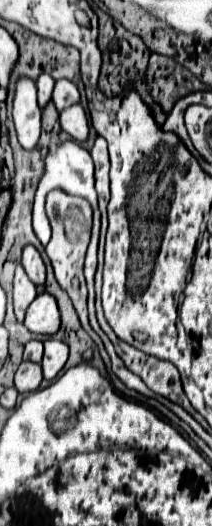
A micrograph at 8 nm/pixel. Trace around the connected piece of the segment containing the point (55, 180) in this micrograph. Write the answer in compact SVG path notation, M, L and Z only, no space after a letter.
M65 141L65 143L55 145L55 147L49 149L49 153L45 157L45 173L39 179L39 185L37 185L37 191L35 191L35 205L33 205L33 229L35 229L35 235L39 237L39 241L43 245L47 245L49 239L51 239L51 227L49 227L49 221L45 219L45 215L41 215L41 203L45 201L47 193L55 187L61 187L63 191L67 191L71 195L87 199L93 207L95 223L97 223L99 209L97 209L97 193L95 193L95 187L93 187L93 159L91 159L89 151L83 149L77 141Z

